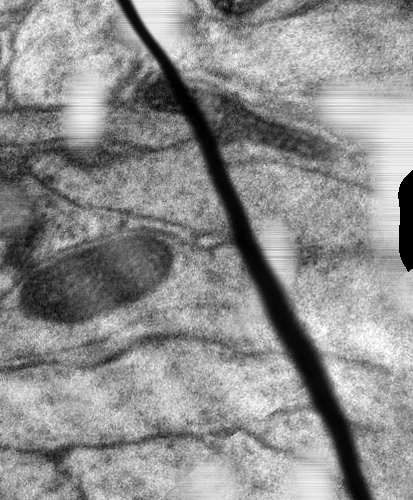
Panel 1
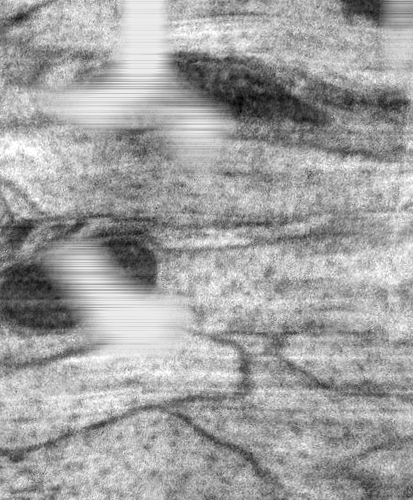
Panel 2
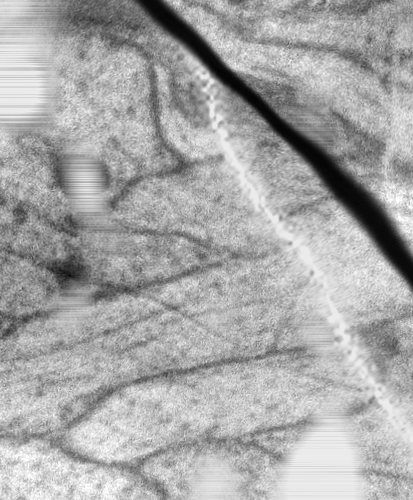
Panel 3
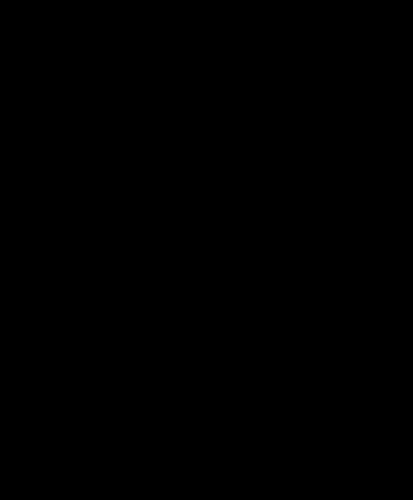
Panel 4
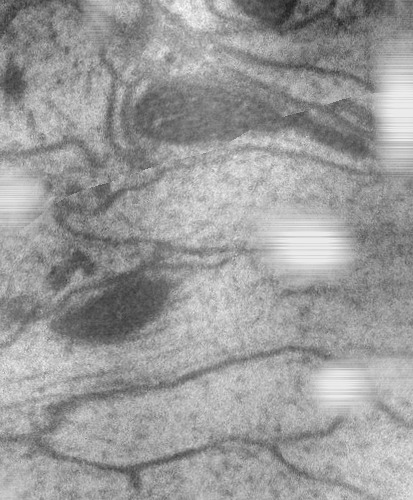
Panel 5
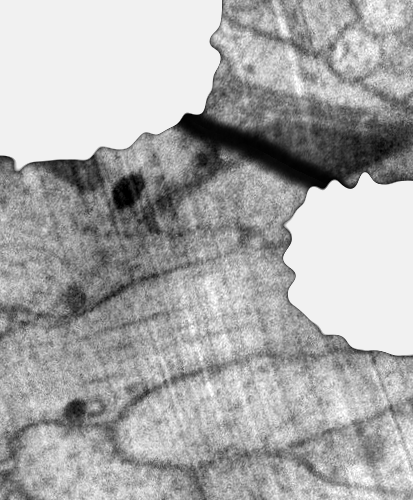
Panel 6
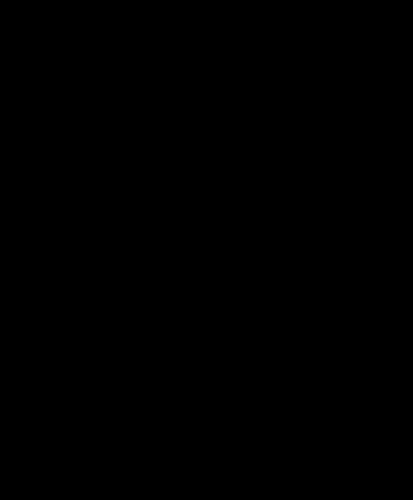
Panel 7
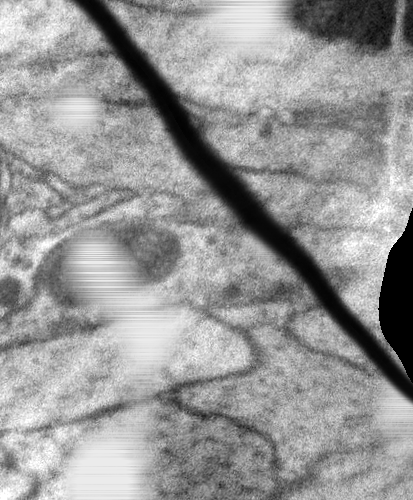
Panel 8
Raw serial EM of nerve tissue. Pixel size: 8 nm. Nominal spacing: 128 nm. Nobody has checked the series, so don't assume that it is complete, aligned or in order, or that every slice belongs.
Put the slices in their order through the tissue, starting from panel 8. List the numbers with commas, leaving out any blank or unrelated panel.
8, 2, 1, 5, 3, 6

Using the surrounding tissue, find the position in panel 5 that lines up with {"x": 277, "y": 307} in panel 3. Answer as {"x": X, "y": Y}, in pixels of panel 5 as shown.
{"x": 290, "y": 307}

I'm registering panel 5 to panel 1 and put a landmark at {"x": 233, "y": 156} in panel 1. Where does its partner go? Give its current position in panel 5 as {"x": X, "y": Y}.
{"x": 294, "y": 147}

